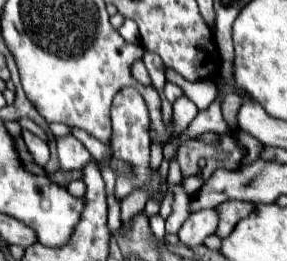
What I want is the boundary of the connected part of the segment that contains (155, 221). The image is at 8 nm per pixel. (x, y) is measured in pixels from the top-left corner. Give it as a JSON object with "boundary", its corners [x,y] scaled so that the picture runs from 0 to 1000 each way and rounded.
{"boundary":[[[544,820],[519,835],[519,870],[533,897],[561,923],[575,927],[575,843],[554,824]]]}

